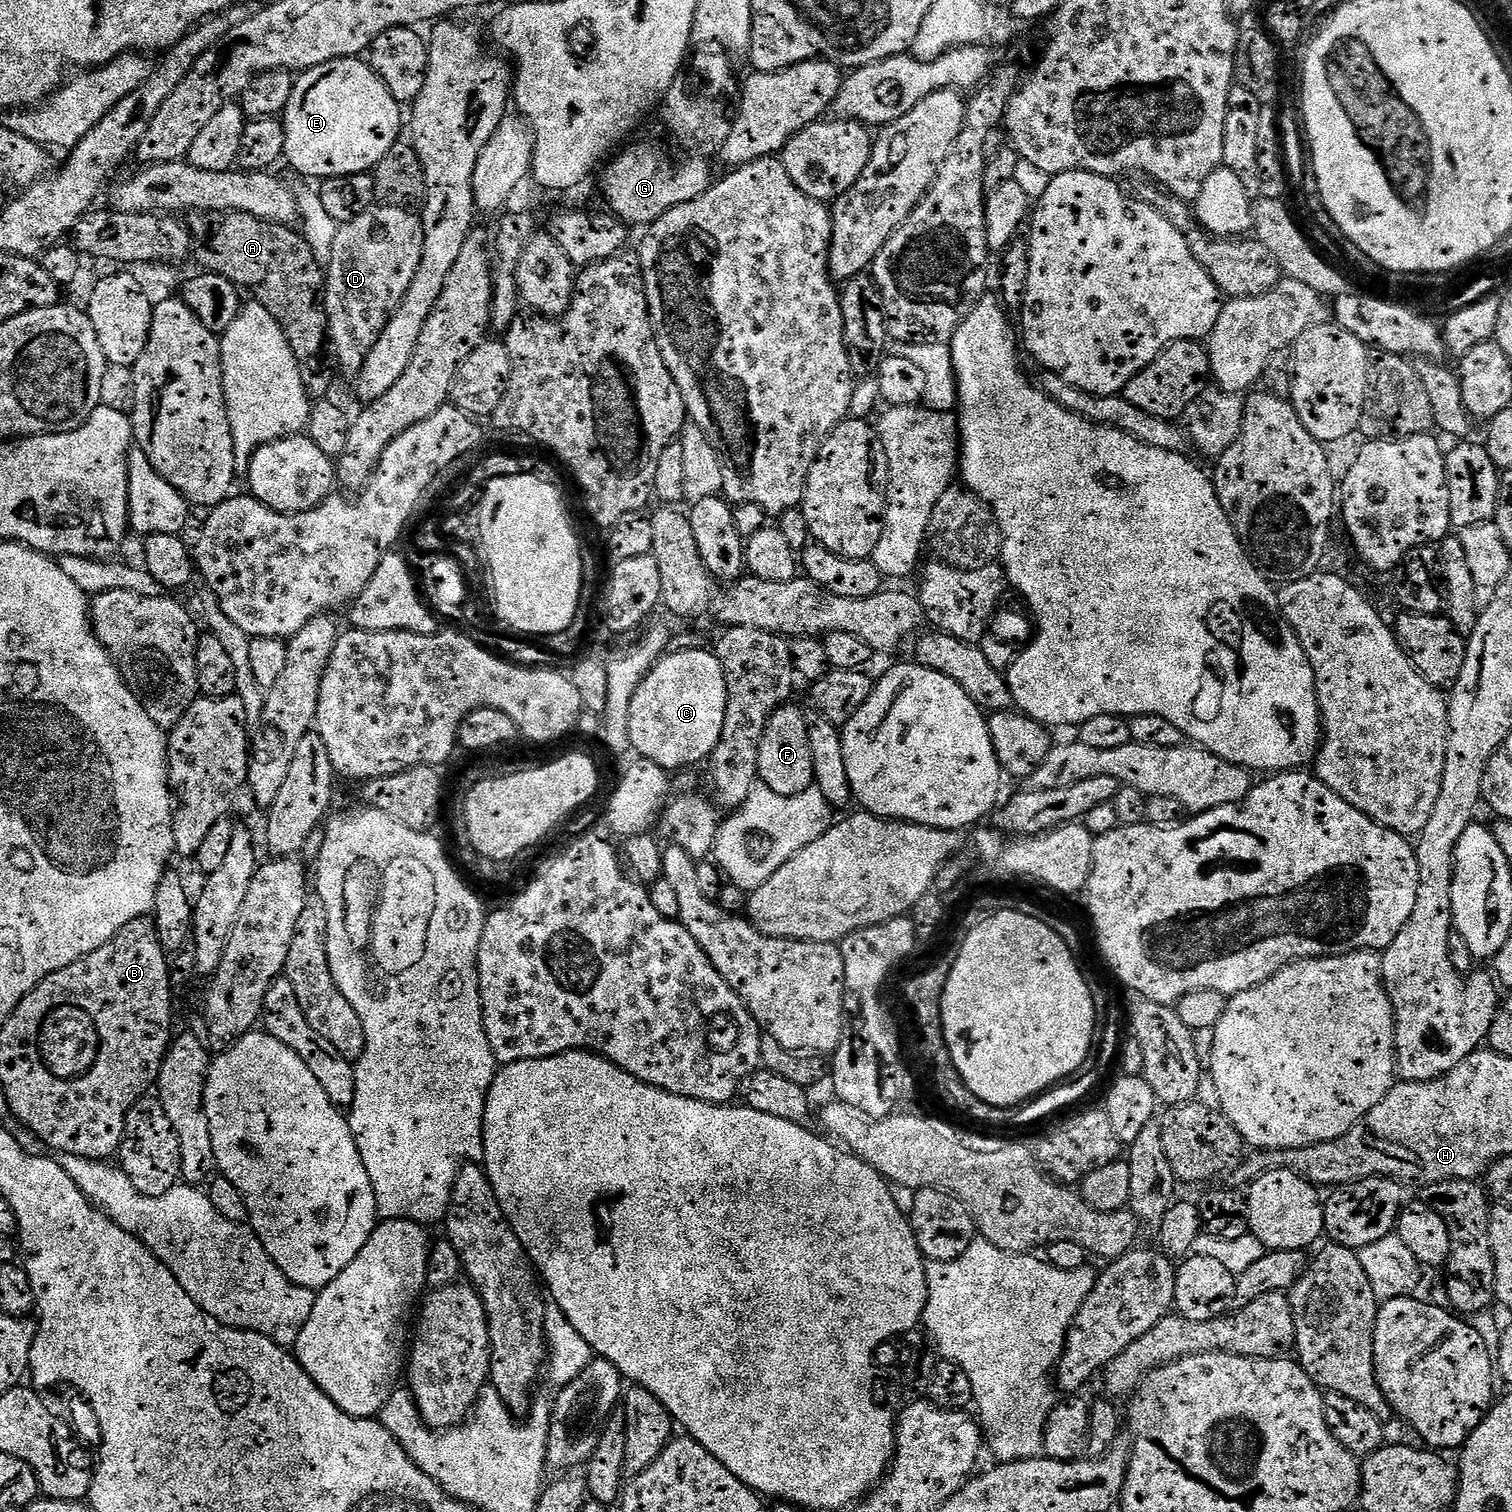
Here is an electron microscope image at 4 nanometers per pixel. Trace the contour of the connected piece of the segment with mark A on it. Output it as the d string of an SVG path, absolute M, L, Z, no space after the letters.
M198 212L189 220L192 221L187 221L186 227L192 233L194 260L196 256L200 268L205 273L221 275L240 290L253 288L256 291L255 303L266 306L266 310L274 314L290 342L290 350L294 350L298 370L302 374L302 386L309 400L317 402L325 399L332 388L332 372L334 376L333 365L323 360L328 344L328 315L324 309L326 272L307 245L304 235L295 227L259 220L245 212Z

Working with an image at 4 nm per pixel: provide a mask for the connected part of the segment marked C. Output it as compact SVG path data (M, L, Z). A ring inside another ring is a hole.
M703 647L690 648L683 652L669 651L654 665L645 680L638 686L633 701L630 702L630 742L631 751L637 757L644 757L658 766L688 768L691 764L700 764L711 757L714 746L722 734L722 722L726 718L726 678L718 662L715 651L704 652Z

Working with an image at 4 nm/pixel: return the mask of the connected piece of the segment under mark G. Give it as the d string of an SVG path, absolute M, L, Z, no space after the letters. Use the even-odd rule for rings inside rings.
M636 144L633 148L627 148L603 169L604 200L609 204L607 207L611 215L625 225L652 224L674 206L682 206L694 198L704 196L714 183L707 159L688 158L685 164L676 165L674 161L668 160L662 149L652 144Z

